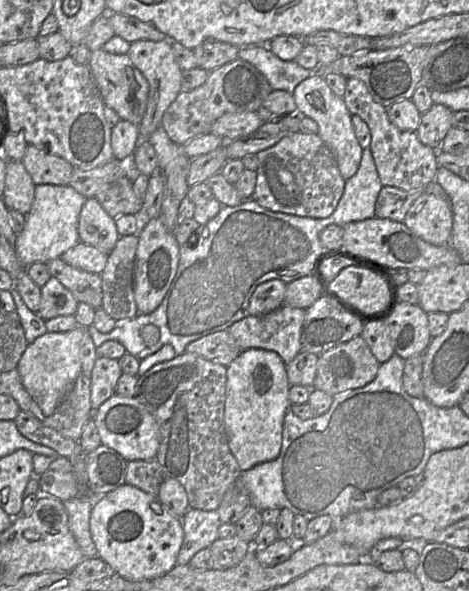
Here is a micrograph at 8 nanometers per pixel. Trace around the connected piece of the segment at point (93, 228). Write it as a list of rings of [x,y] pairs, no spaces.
[[[95,197],[87,198],[78,220],[80,242],[109,254],[119,239],[115,219],[109,216]]]

